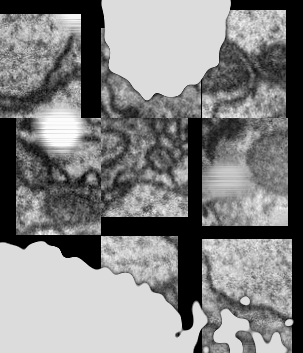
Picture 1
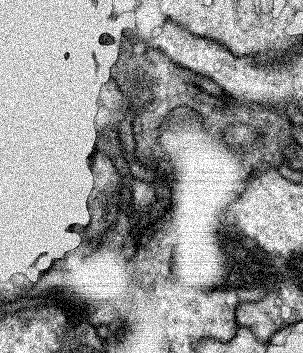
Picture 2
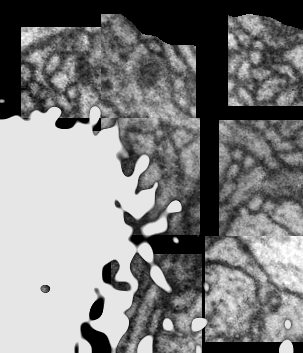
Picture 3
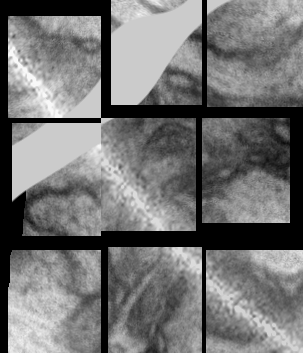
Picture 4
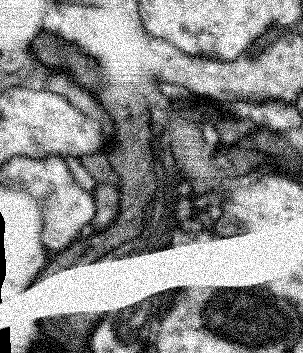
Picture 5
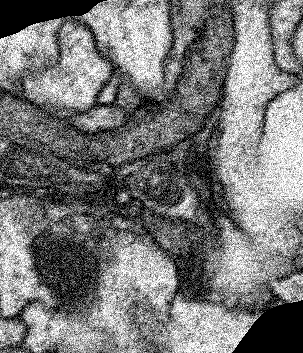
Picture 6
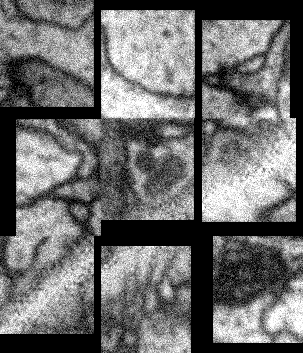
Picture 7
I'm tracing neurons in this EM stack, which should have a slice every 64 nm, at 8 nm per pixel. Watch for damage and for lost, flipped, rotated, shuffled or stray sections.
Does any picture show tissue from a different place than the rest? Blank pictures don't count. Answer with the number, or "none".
3

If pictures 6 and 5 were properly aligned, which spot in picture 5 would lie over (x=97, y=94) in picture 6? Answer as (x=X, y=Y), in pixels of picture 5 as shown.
(x=81, y=188)

